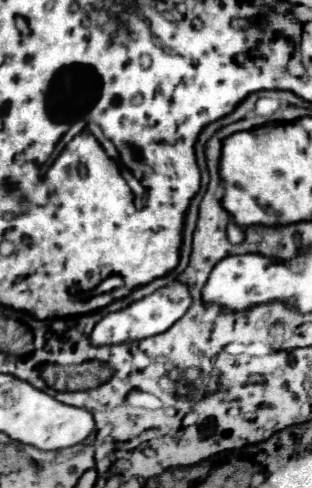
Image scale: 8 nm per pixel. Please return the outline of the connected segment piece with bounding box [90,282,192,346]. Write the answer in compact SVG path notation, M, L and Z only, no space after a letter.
M176 282L172 286L162 286L156 292L152 292L150 296L132 302L130 306L126 306L124 310L106 314L96 328L92 330L90 342L94 346L112 346L112 344L120 344L120 342L134 342L134 340L142 340L154 334L160 334L164 330L168 330L178 318L182 318L186 314L186 310L192 306L192 296L190 296L190 286Z

